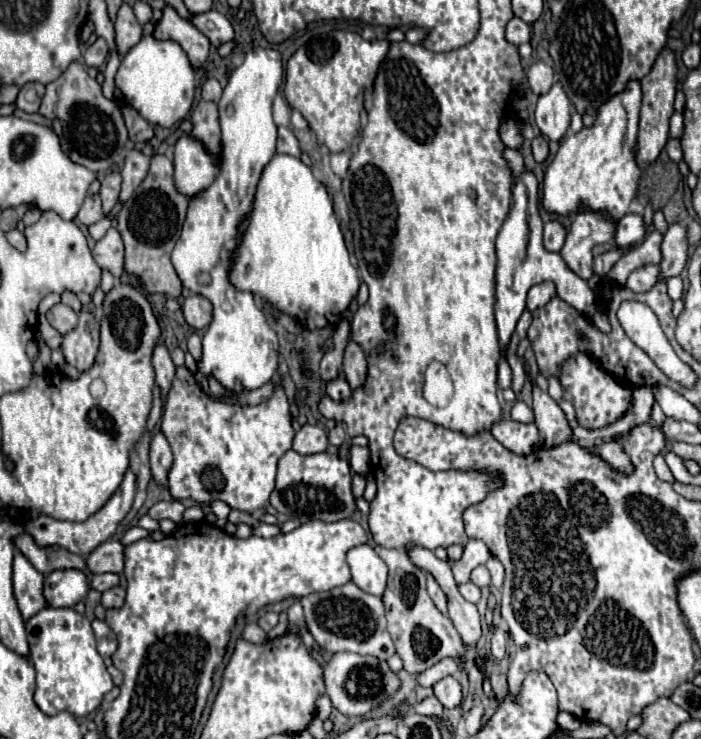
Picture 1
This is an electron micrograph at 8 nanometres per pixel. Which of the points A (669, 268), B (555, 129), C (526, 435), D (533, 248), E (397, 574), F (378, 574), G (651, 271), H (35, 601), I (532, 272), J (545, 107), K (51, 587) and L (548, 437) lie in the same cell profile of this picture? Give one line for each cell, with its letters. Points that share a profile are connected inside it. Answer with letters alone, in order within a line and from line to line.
A
B J
C
D I
E
F
G
H
K
L

